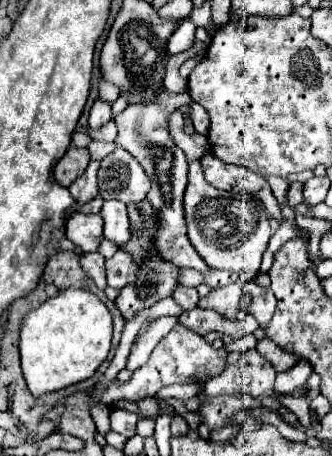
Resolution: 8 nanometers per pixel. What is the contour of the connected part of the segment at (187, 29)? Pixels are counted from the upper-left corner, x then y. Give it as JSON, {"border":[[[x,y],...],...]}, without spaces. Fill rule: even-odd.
{"border":[[[183,20],[183,24],[171,34],[171,38],[167,42],[169,54],[189,50],[193,46],[193,42],[195,42],[195,30],[197,30],[197,26],[191,20]]]}

